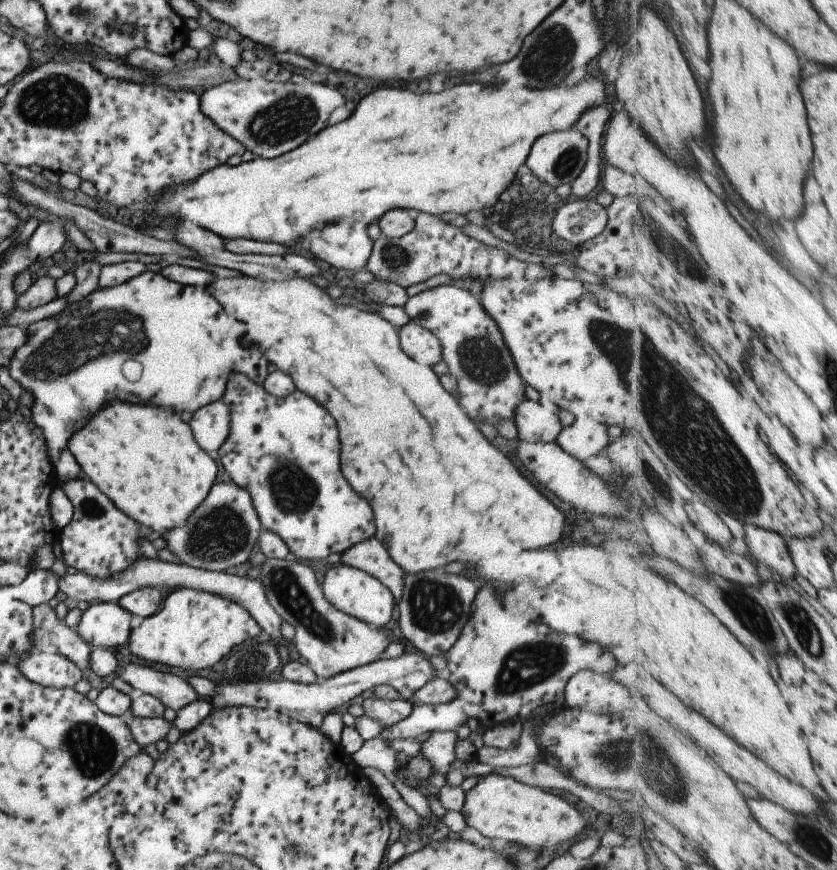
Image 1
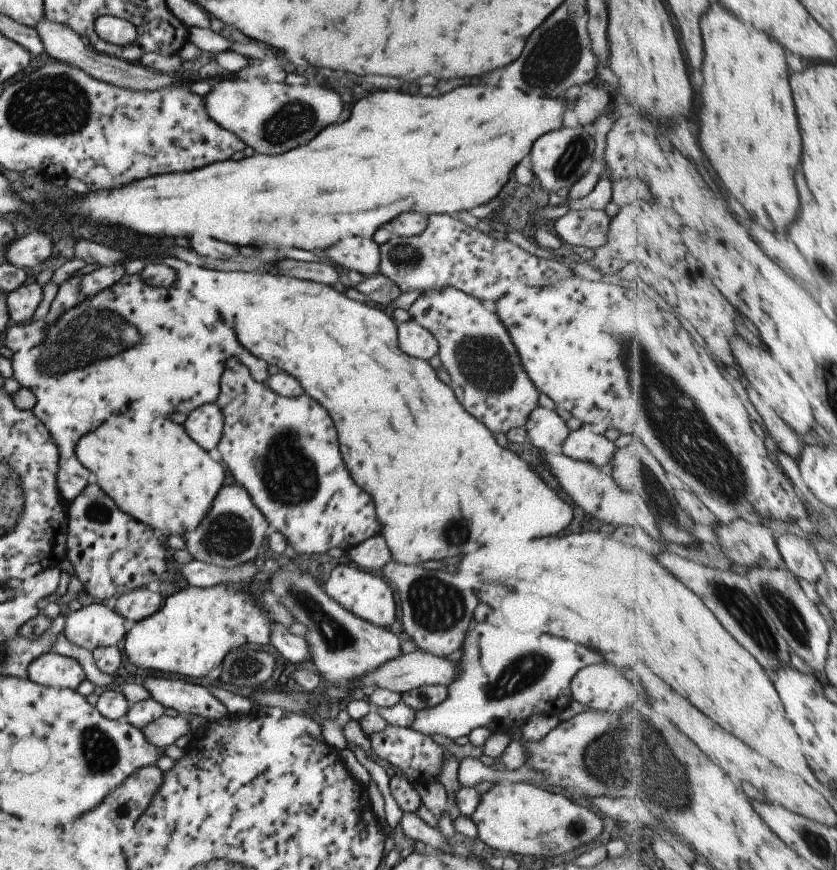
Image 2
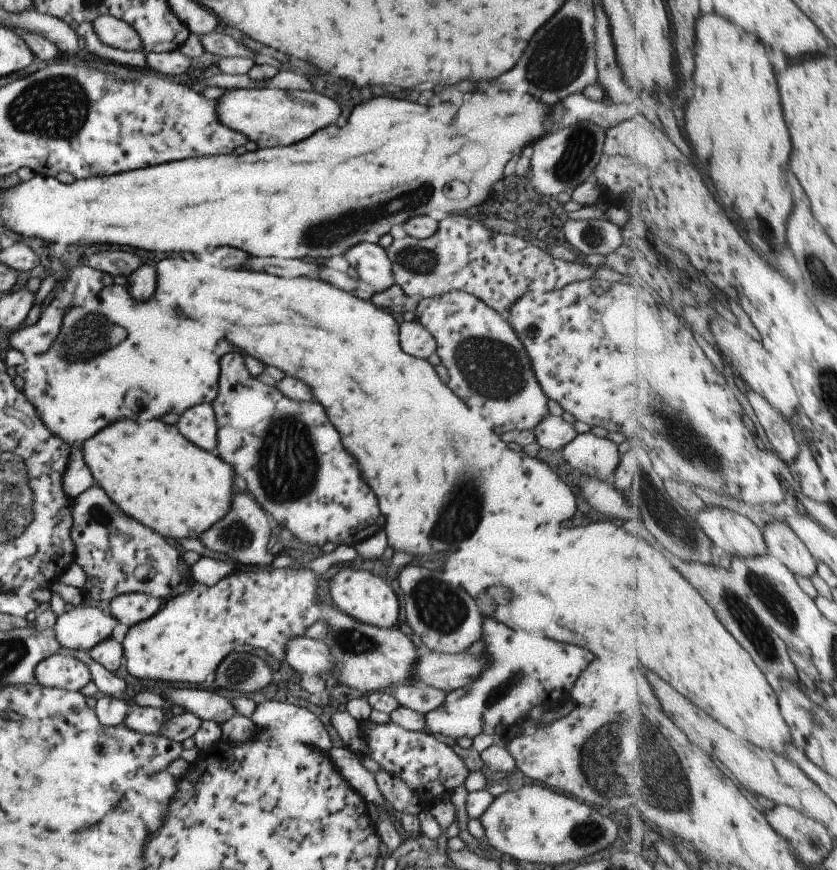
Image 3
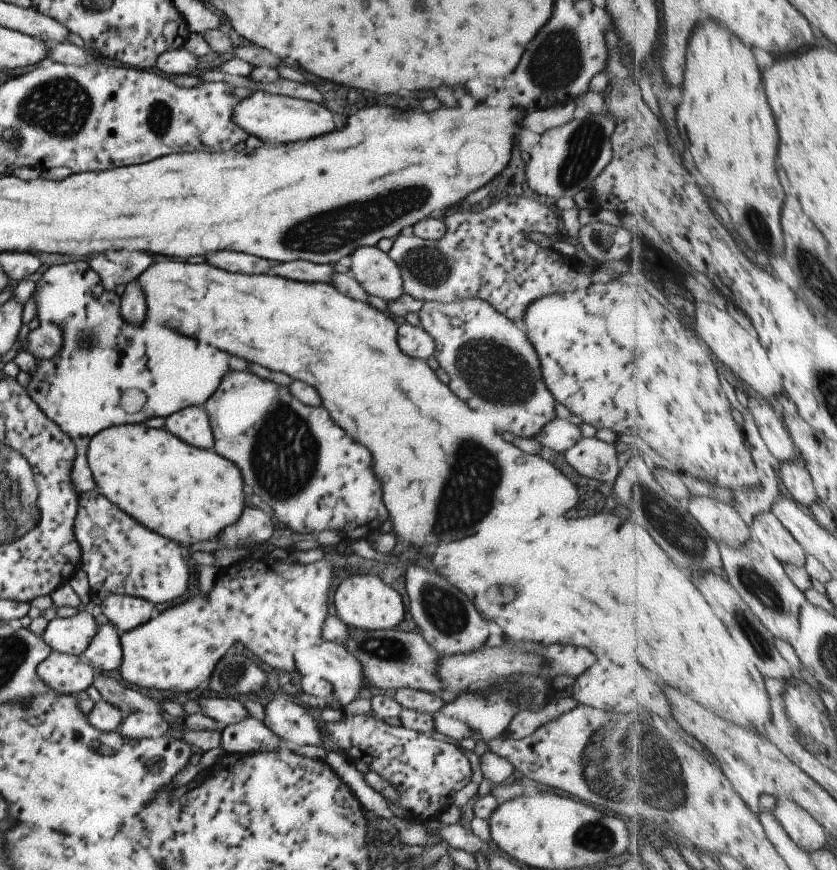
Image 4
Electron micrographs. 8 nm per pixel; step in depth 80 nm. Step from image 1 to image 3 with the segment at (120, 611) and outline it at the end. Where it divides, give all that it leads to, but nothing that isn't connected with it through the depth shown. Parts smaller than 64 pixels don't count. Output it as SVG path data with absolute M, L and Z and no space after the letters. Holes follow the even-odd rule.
M84 603L57 616L51 627L61 651L85 652L97 642L107 640L117 626L117 620L97 606Z

